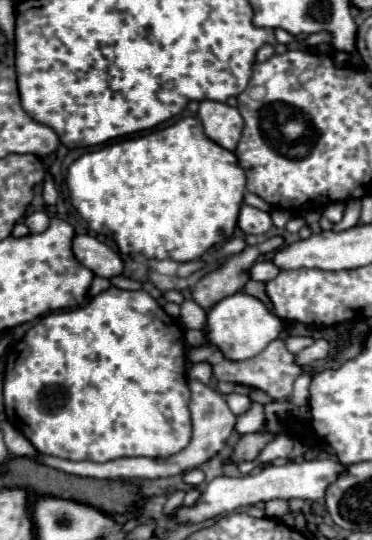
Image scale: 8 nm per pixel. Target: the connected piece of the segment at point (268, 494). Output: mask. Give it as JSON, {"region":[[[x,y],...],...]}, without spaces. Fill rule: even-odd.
{"region":[[[304,461],[304,463],[288,463],[282,467],[270,465],[266,469],[262,469],[256,475],[246,475],[246,477],[238,477],[238,479],[230,479],[230,477],[218,477],[212,483],[208,483],[208,487],[204,489],[202,497],[198,499],[198,503],[194,507],[180,507],[174,515],[176,521],[180,523],[200,523],[206,519],[214,519],[218,515],[224,513],[232,513],[238,507],[252,507],[258,503],[266,503],[266,501],[274,501],[274,499],[306,499],[306,501],[316,501],[324,497],[326,487],[338,477],[338,473],[344,469],[346,465],[338,463],[338,461]]]}

